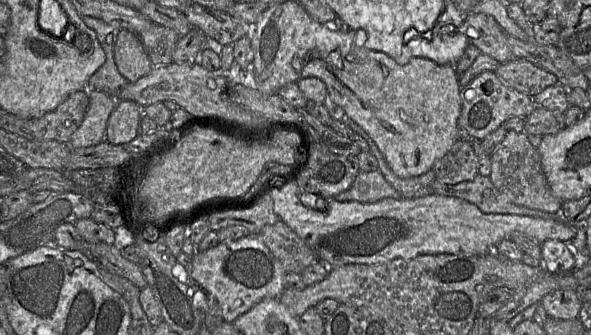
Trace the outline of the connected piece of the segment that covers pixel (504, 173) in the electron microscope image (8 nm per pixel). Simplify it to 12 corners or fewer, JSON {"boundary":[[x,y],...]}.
{"boundary":[[507,131],[488,177],[513,203],[560,213],[538,148]]}

